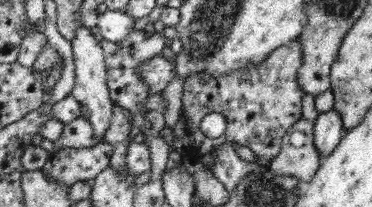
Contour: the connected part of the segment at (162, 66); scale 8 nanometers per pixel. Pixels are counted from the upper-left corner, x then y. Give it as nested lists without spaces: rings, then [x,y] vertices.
[[[158,56],[143,62],[137,68],[137,75],[147,86],[147,94],[160,94],[175,77],[174,63]]]

